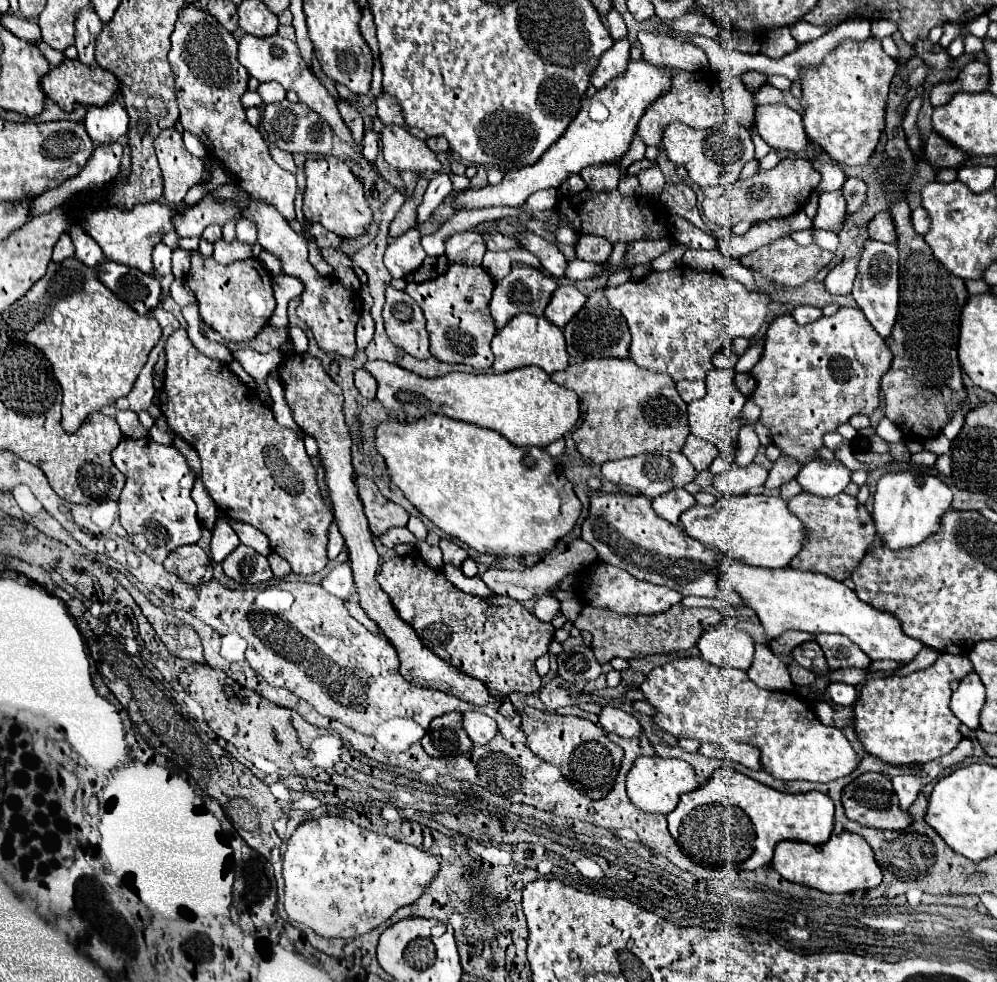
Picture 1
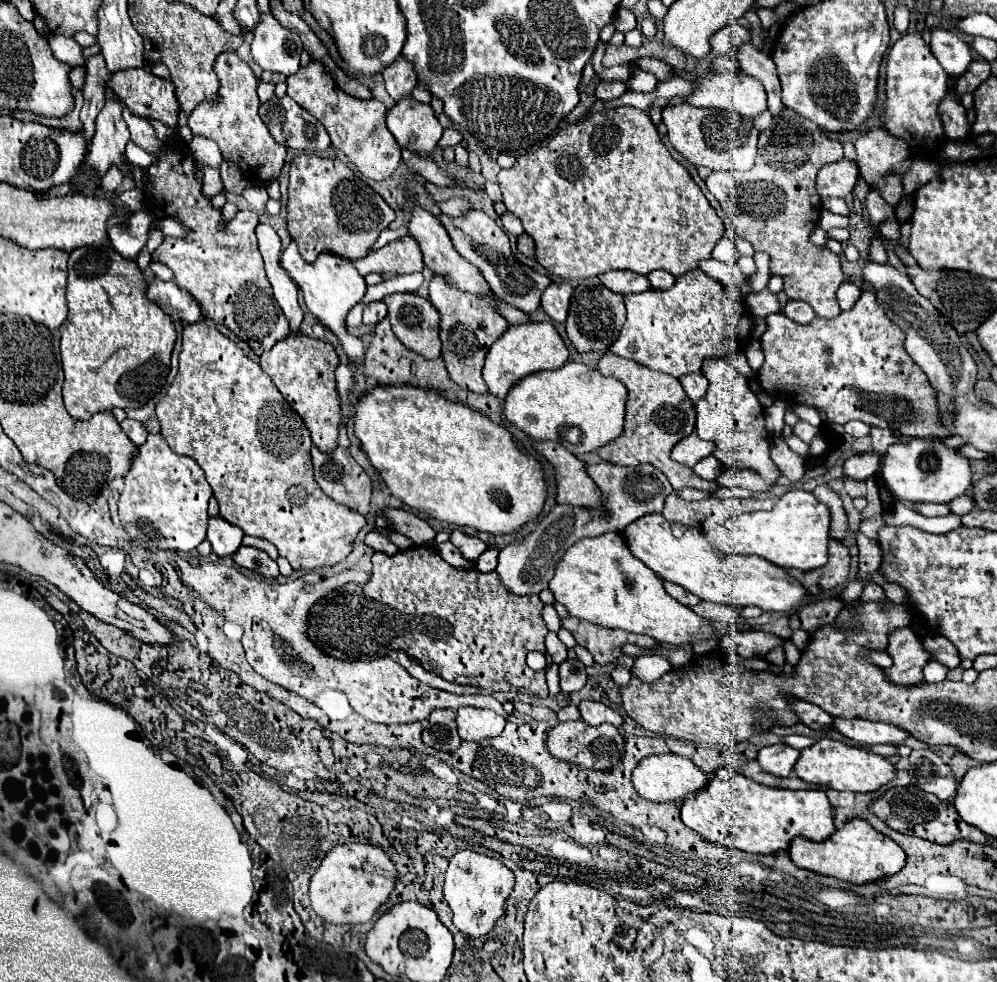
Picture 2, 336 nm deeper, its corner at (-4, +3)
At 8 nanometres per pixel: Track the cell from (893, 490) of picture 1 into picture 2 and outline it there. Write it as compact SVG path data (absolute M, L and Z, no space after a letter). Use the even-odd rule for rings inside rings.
M914 438L910 442L892 444L882 462L882 478L890 492L908 502L948 504L968 492L972 486L970 460L948 448L940 438Z

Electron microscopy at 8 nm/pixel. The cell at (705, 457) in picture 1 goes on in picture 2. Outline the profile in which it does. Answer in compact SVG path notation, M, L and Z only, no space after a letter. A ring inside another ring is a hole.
M690 434L688 438L680 440L674 448L672 448L672 460L684 464L684 466L694 466L696 462L700 462L702 458L710 456L714 452L714 444L706 442L702 438L698 438L696 434Z

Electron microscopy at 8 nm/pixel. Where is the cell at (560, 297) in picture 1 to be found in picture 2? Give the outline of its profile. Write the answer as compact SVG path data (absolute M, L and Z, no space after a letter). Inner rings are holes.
M552 282L542 294L542 308L554 322L564 322L572 298L572 286L566 282Z

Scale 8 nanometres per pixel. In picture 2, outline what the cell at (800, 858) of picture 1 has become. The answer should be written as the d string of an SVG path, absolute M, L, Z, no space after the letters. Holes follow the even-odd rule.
M852 818L850 822L844 824L844 828L836 830L824 842L810 842L806 838L794 838L790 844L790 858L800 868L806 868L824 876L834 876L852 884L866 884L878 878L892 876L900 872L906 864L904 850L892 838L874 830L864 818Z

